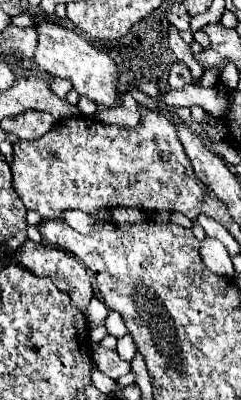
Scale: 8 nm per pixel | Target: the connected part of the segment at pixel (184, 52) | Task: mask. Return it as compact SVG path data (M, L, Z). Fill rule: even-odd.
M174 26L168 28L168 42L170 42L170 48L172 48L172 52L176 54L176 58L178 58L180 62L184 62L184 64L190 68L192 74L196 74L196 76L202 76L202 74L204 74L202 64L198 64L198 60L194 58L194 52L192 52L190 46L180 38L178 30L174 30Z

